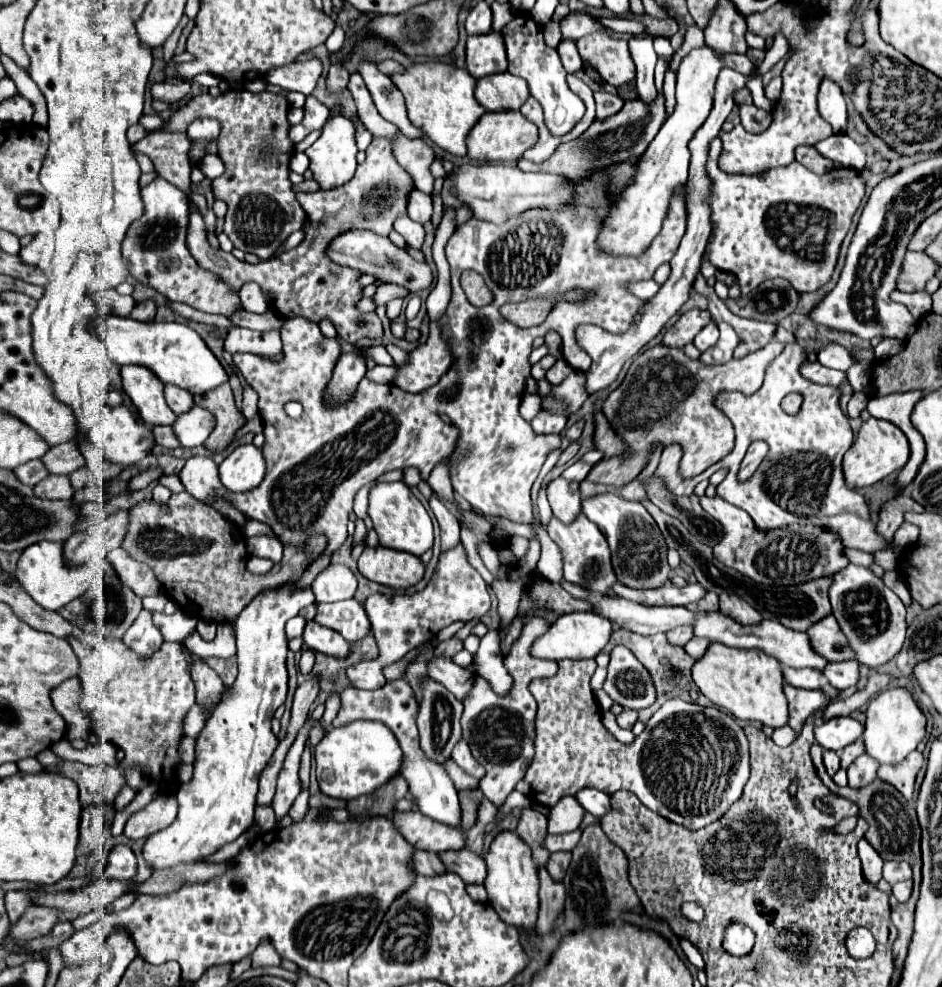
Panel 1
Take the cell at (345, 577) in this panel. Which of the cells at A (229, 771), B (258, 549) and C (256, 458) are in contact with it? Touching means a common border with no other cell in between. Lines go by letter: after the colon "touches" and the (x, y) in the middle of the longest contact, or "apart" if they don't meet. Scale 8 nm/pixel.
A: touches (313, 594)
B: apart
C: apart

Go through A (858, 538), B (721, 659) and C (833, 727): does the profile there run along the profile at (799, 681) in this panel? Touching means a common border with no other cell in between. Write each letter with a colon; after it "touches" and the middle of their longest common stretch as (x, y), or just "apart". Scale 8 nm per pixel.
A: apart
B: touches (783, 675)
C: apart

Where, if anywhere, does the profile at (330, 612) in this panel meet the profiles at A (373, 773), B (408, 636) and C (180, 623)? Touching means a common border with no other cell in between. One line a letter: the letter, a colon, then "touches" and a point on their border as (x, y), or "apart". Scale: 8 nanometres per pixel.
A: apart
B: touches (367, 616)
C: apart

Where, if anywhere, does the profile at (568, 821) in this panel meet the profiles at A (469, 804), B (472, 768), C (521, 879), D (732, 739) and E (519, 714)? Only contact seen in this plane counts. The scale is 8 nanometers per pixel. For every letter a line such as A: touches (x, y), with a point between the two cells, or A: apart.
A: apart
B: apart
C: apart
D: touches (555, 804)
E: apart

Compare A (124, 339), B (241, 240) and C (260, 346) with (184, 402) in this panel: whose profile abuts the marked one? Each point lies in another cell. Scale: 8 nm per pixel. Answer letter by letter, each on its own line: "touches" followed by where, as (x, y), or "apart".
A: touches (180, 387)
B: apart
C: apart

